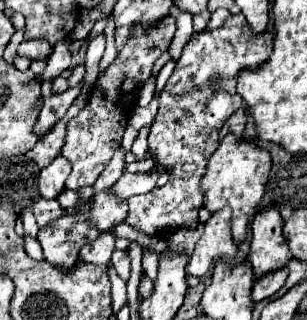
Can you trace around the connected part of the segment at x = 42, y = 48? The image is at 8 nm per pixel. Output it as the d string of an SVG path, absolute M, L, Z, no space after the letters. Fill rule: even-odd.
M34 39L34 41L22 41L18 45L18 55L28 57L28 59L48 59L50 55L50 43L44 39Z

